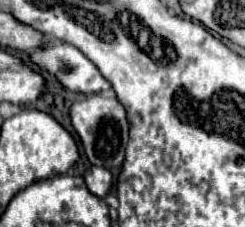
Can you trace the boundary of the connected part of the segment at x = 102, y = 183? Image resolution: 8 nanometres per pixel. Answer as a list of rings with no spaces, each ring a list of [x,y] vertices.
[[[92,166],[86,174],[84,174],[84,180],[86,180],[86,186],[88,190],[98,196],[98,198],[104,198],[110,188],[112,188],[112,174],[102,168],[102,166]]]

